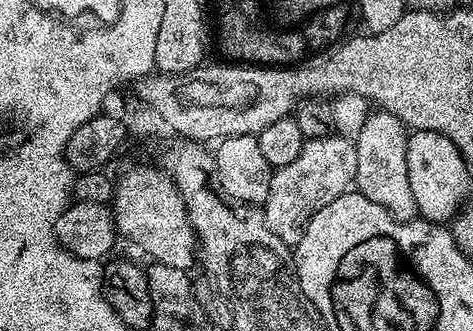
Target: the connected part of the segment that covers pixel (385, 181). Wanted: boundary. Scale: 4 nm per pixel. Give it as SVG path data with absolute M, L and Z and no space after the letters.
M383 110L369 111L366 126L362 126L354 139L358 154L355 191L360 192L370 202L378 202L395 220L412 222L417 219L418 209L414 194L410 190L410 174L406 166L406 146L410 132L394 114Z

